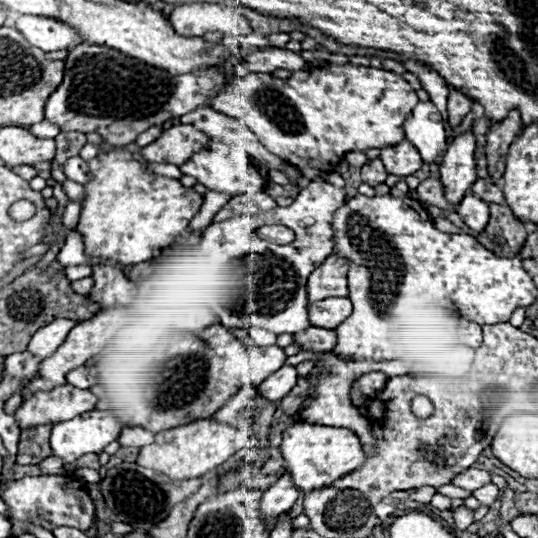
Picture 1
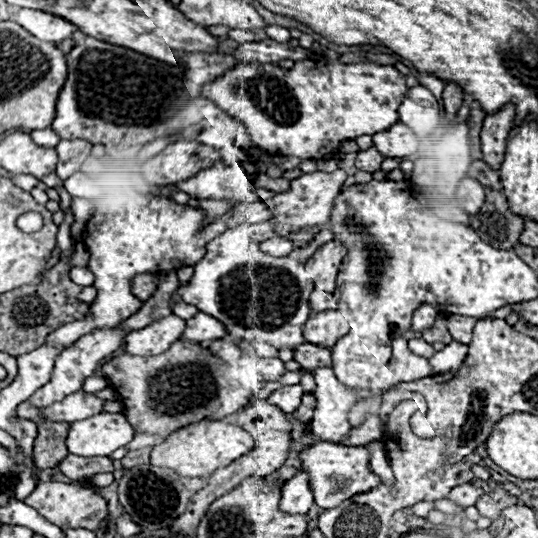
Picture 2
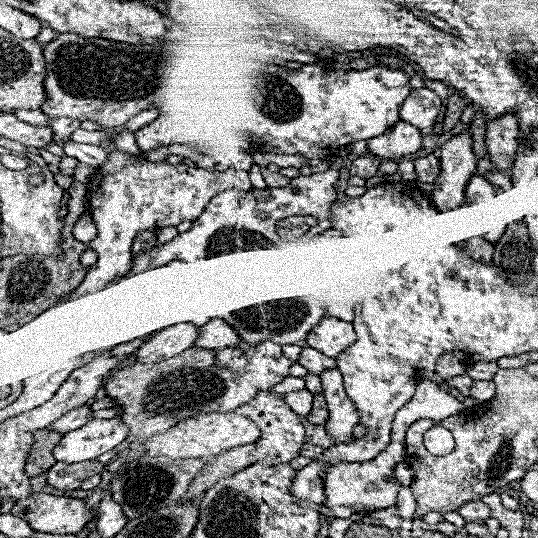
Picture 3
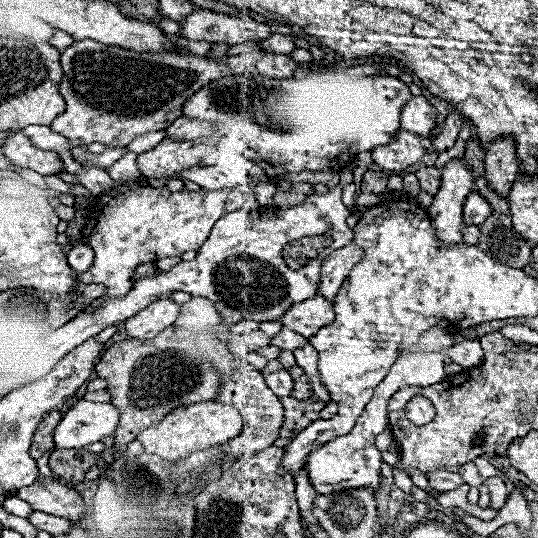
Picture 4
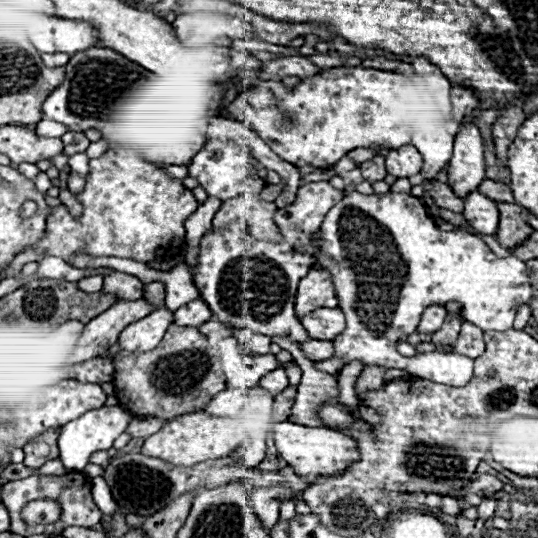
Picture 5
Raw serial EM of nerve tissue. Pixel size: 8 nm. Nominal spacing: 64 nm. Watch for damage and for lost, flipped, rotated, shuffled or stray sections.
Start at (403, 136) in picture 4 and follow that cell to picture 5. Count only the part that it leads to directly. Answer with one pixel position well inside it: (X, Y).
(404, 162)

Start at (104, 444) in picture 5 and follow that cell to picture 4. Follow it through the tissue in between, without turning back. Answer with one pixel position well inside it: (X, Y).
(92, 422)

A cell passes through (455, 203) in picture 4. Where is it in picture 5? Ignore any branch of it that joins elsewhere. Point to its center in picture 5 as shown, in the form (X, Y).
(467, 172)

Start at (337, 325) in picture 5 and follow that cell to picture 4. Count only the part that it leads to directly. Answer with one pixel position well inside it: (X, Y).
(307, 318)

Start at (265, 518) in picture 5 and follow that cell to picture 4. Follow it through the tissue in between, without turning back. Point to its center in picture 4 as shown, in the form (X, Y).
(405, 284)

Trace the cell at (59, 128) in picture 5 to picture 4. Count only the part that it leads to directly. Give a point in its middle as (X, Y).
(42, 136)

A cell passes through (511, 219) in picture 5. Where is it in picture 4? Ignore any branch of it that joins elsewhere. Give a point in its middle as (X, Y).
(499, 240)

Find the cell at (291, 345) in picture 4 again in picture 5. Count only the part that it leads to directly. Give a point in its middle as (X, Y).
(317, 350)

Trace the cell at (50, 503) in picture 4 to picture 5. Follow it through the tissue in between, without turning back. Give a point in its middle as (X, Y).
(73, 491)

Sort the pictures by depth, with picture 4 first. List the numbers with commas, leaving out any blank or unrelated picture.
4, 3, 2, 1, 5

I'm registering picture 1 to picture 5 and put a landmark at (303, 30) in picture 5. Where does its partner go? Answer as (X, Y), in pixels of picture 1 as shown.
(291, 24)

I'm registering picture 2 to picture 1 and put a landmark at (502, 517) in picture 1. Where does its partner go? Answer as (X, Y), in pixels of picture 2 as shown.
(502, 532)

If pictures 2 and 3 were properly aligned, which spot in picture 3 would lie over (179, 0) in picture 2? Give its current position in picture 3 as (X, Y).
(167, 2)

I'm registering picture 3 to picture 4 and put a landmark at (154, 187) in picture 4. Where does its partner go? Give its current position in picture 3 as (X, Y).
(151, 161)

